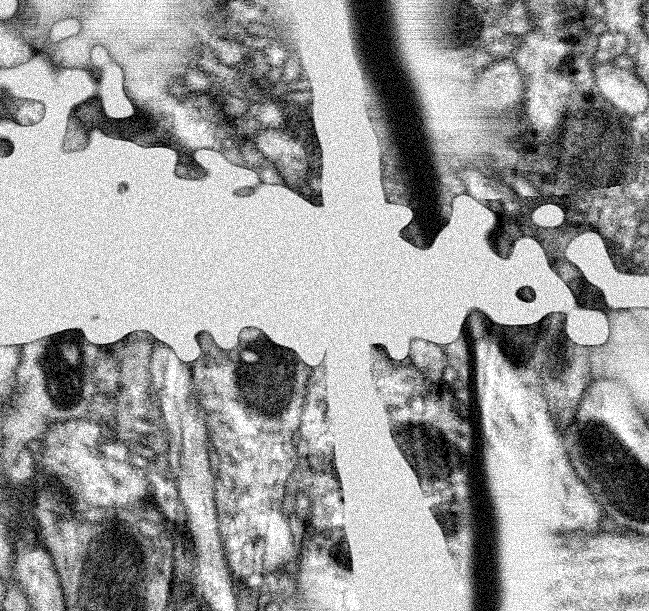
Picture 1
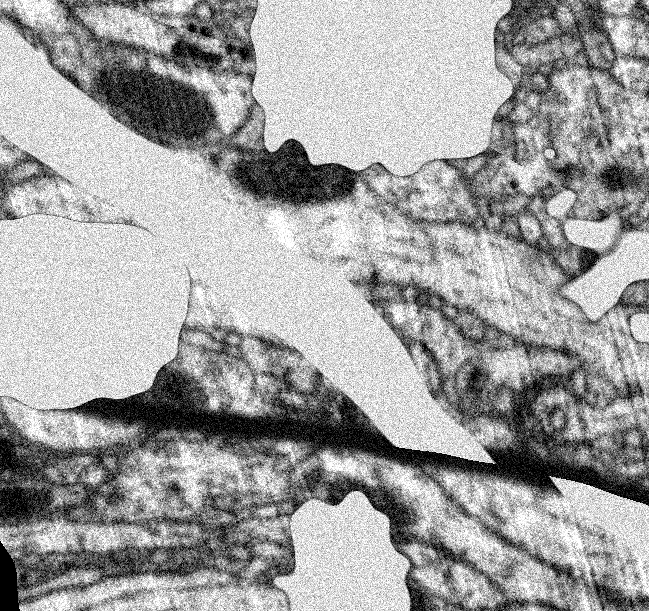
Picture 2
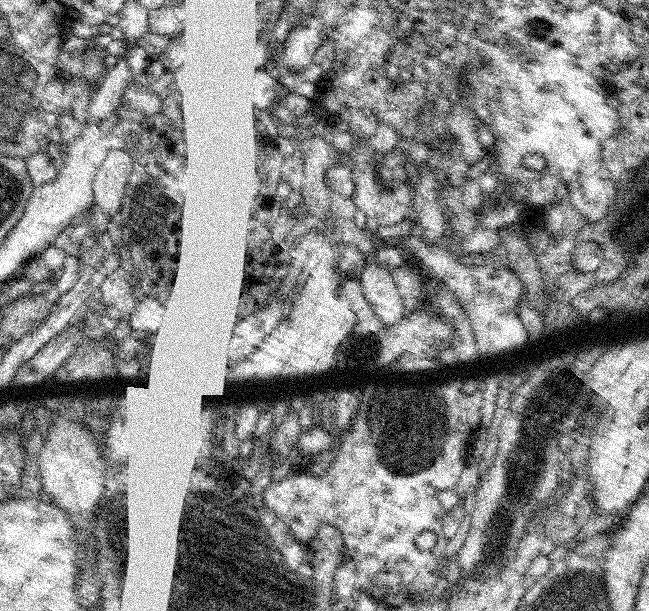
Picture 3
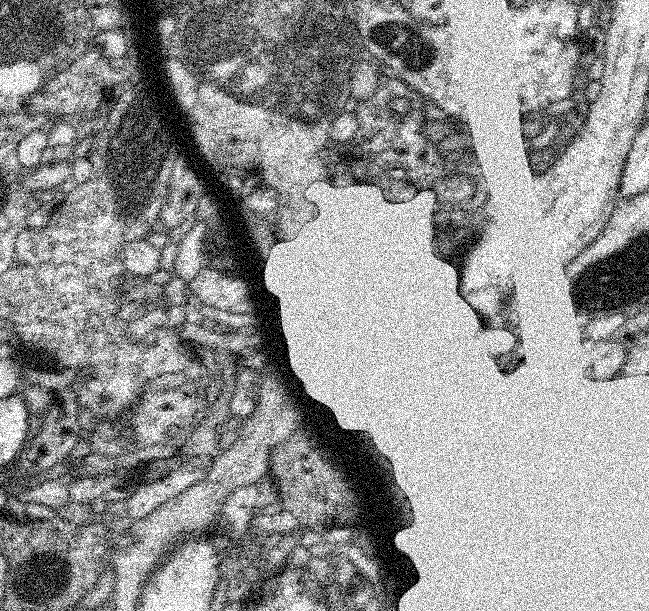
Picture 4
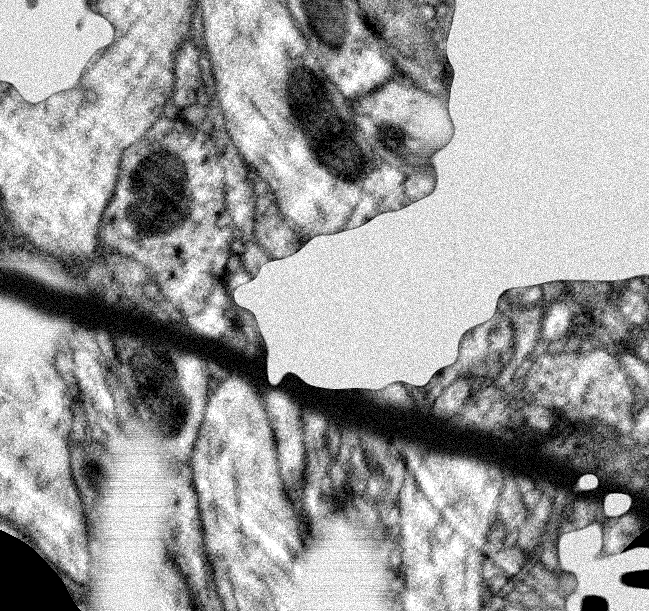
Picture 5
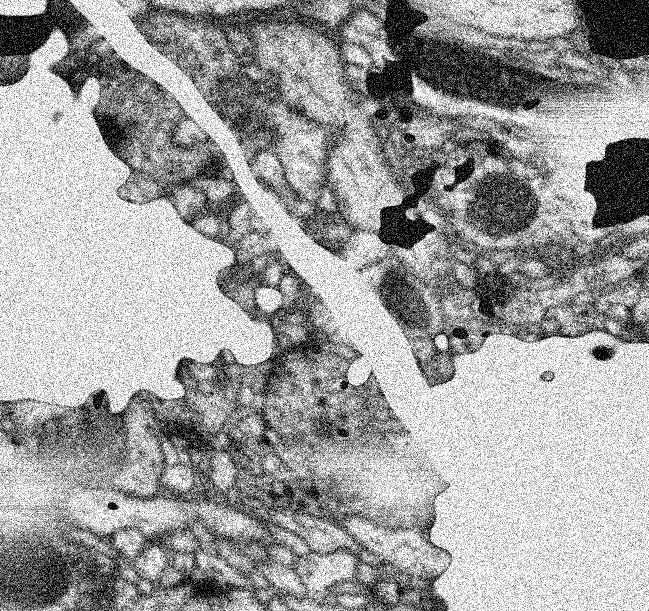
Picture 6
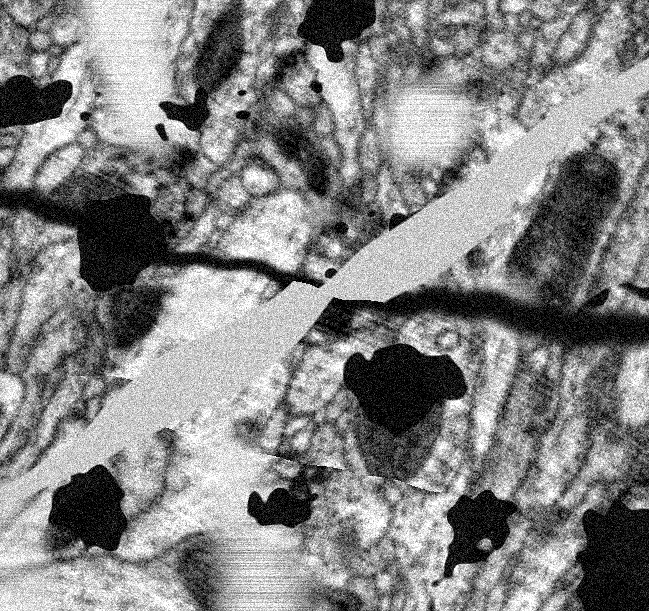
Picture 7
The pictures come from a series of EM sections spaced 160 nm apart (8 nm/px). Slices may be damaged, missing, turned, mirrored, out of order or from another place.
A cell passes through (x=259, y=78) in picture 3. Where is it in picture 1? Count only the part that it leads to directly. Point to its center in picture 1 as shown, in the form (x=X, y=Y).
(x=497, y=91)

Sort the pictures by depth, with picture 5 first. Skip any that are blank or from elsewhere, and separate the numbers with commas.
5, 2, 1, 7, 3, 6, 4

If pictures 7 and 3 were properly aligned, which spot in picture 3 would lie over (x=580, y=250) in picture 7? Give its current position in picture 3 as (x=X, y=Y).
(x=642, y=244)

